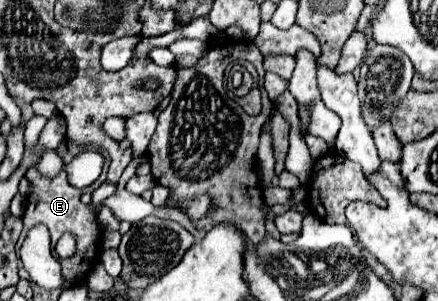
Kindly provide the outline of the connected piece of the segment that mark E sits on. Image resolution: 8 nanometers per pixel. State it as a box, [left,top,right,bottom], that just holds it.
[16,167,107,285]

